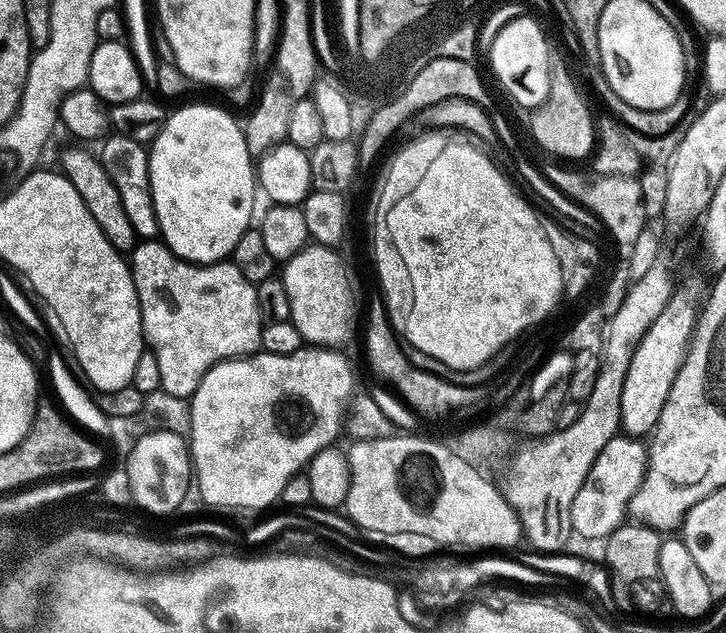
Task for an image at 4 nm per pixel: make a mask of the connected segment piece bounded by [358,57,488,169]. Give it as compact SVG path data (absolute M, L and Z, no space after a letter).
M444 57L430 62L430 66L422 66L422 70L418 70L414 77L414 82L410 82L406 90L402 90L388 103L381 103L366 122L364 132L358 136L359 167L370 167L383 154L384 147L392 140L392 135L399 133L411 116L426 110L426 106L434 106L434 102L468 100L472 104L487 105L488 92L484 89L484 80L476 73L474 65L475 63L466 60Z

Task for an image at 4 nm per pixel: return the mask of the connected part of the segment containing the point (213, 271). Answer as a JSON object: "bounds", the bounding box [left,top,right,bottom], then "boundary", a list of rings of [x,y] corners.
{"bounds":[130,238,262,400],"boundary":[[[144,238],[130,253],[130,267],[140,303],[144,338],[147,347],[158,358],[158,370],[162,374],[160,386],[167,394],[188,400],[214,365],[253,355],[260,348],[262,321],[256,285],[242,278],[242,270],[238,270],[238,266],[230,262],[189,264],[159,239]]]}

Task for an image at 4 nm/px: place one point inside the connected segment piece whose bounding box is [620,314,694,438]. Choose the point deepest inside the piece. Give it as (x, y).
(657, 359)

